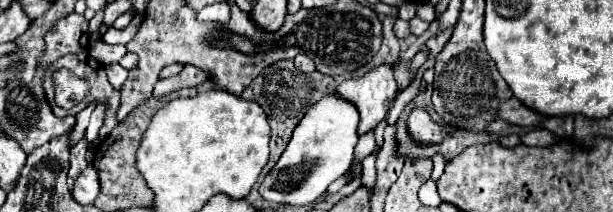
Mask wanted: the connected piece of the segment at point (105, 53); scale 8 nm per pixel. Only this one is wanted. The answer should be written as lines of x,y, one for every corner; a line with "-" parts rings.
98,39
98,41
92,41
92,45
88,47
88,53
102,65
110,65
110,63
118,63
126,55
126,47
124,45
108,45
102,39

